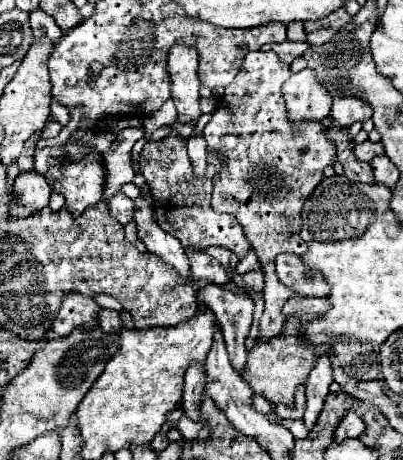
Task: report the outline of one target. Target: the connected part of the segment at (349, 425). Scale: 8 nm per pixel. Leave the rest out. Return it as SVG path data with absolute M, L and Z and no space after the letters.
M349 411L335 431L335 441L343 441L343 439L349 439L349 437L359 437L363 431L365 431L363 419L355 411Z

